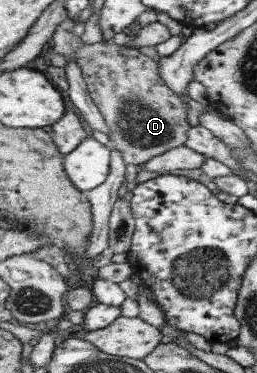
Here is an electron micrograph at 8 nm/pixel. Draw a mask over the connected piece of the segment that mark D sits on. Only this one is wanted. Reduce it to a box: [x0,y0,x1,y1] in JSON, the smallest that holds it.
[52,18,188,164]

